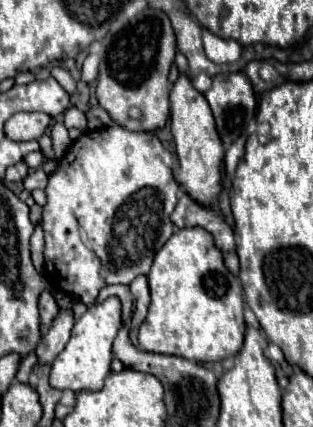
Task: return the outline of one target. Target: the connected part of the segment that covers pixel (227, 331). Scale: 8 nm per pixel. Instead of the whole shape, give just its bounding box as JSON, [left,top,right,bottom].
[139,228,245,362]

